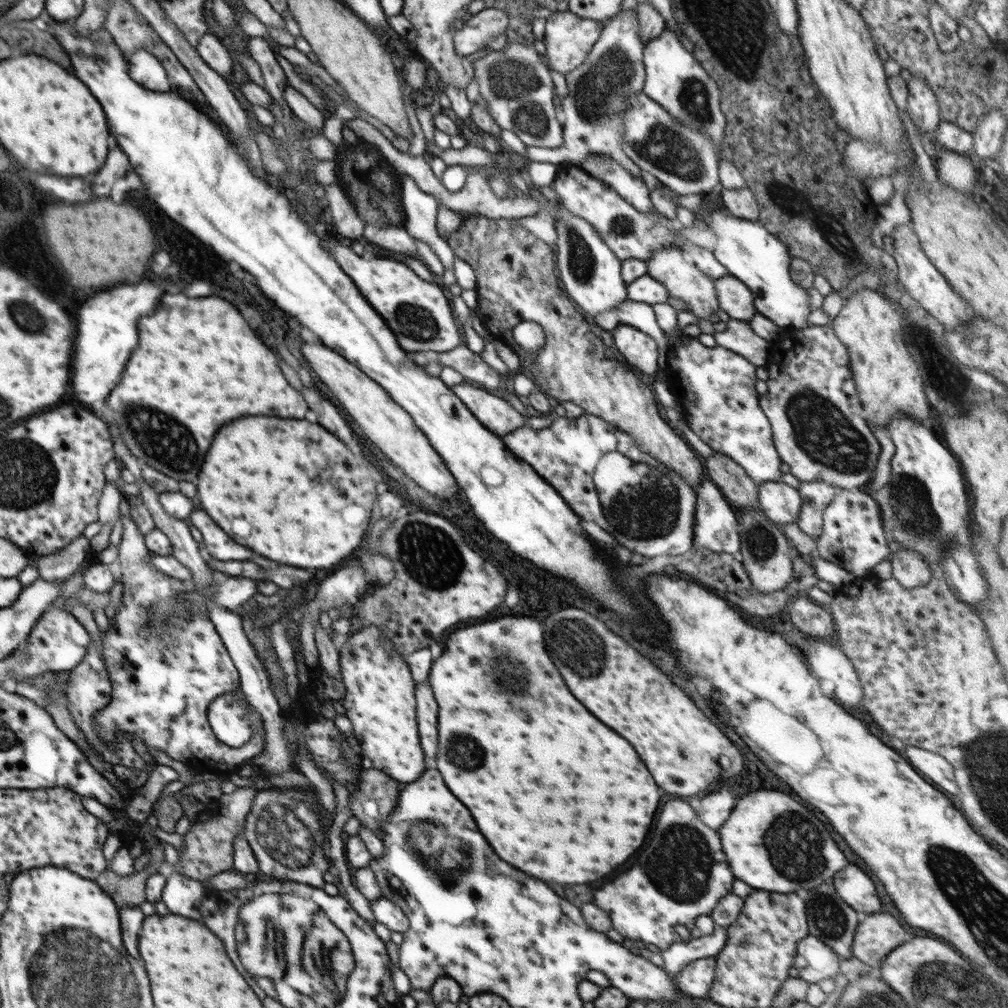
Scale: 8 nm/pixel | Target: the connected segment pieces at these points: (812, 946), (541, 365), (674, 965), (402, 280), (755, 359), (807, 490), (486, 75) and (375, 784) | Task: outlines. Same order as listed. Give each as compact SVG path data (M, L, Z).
M809 935L798 942L793 966L798 969L799 978L809 983L817 983L835 978L840 972L841 962L830 946Z
M463 215L462 223L454 233L450 233L448 244L455 252L455 256L463 259L472 266L477 278L477 311L482 314L481 322L494 339L499 339L517 354L523 352L521 346L514 340L512 331L519 322L537 322L546 335L544 346L537 351L535 362L537 369L532 375L534 381L541 387L541 391L549 395L553 401L562 403L573 402L585 413L593 414L608 424L623 430L636 442L642 452L664 463L664 467L672 469L692 489L696 490L702 483L703 472L696 452L690 448L686 439L676 428L666 421L662 407L655 398L653 391L644 383L636 369L618 362L614 366L612 359L600 360L602 343L598 335L590 330L590 325L584 316L576 310L574 302L562 287L555 262L555 248L540 240L535 234L528 232L516 219L489 219L479 215Z
M715 925L710 935L702 934L700 938L691 941L672 942L671 946L661 950L664 959L664 971L672 981L672 977L678 977L678 973L694 960L716 957L720 950L728 942L728 928Z
M321 220L315 226L315 233L325 239L324 247L330 252L334 261L340 265L340 268L354 280L360 294L370 302L370 306L386 320L398 344L405 351L448 352L465 342L454 320L455 313L450 296L440 282L435 281L430 284L424 281L406 265L406 262L396 262L390 258L364 260L356 256L348 246L340 244L333 234L330 234L331 227L328 220Z
M730 319L724 331L713 334L718 345L733 350L756 366L766 366L771 343L760 338L746 321Z
M799 482L797 491L802 497L802 506L796 524L813 539L822 534L824 510L838 490L826 482Z
M508 42L500 50L488 48L476 56L473 78L478 82L481 98L488 102L491 117L501 130L513 132L527 147L555 149L563 143L563 124L556 118L555 88L550 77L550 69L542 63L534 49L533 46L526 46L520 42Z
M362 769L359 778L359 787L356 792L350 792L350 808L353 816L359 822L375 832L375 835L383 836L383 822L389 820L389 816L394 812L394 807L399 799L399 787L403 784L389 777L380 769Z

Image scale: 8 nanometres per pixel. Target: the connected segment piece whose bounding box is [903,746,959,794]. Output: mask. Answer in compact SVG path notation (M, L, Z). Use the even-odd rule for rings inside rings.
M906 746L903 757L920 774L930 778L938 788L950 794L958 794L959 788L955 781L953 766L943 756L916 746Z

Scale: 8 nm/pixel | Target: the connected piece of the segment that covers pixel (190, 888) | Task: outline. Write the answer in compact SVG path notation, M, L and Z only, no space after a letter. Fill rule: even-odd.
M174 872L167 878L162 901L172 914L188 916L192 920L200 920L200 902L206 893L206 888L200 880L188 878Z

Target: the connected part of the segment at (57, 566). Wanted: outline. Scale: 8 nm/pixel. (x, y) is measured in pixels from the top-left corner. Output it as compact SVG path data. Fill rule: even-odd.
M80 535L60 552L39 556L34 563L37 566L40 578L53 581L68 579L79 568L90 554L90 541Z

